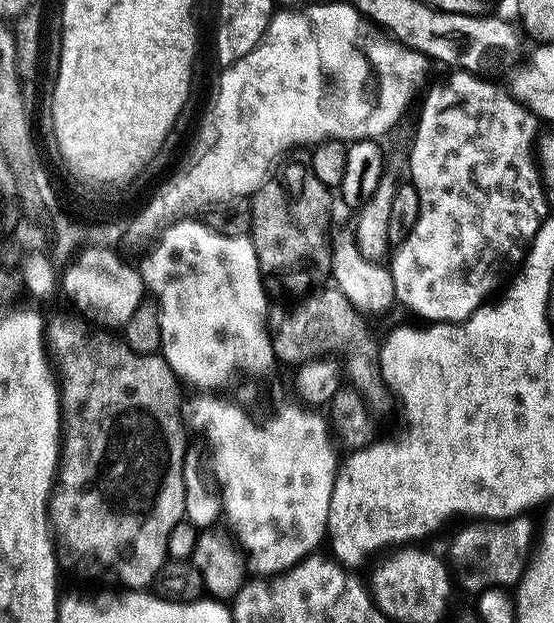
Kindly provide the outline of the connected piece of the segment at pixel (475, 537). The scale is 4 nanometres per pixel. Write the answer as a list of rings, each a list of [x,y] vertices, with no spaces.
[[[516,516],[506,520],[479,520],[467,524],[451,542],[451,558],[459,565],[457,582],[467,590],[482,592],[496,588],[515,588],[527,573],[533,558],[533,539],[537,530],[531,527],[527,516]]]

